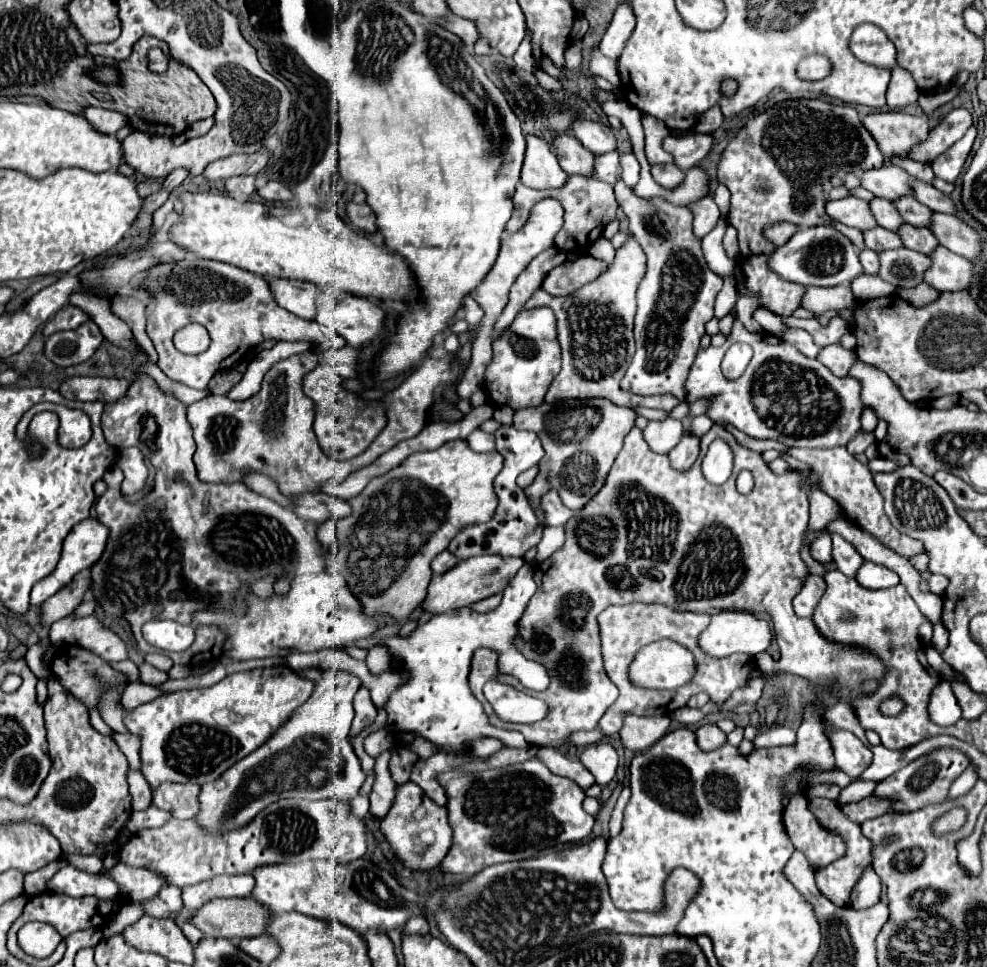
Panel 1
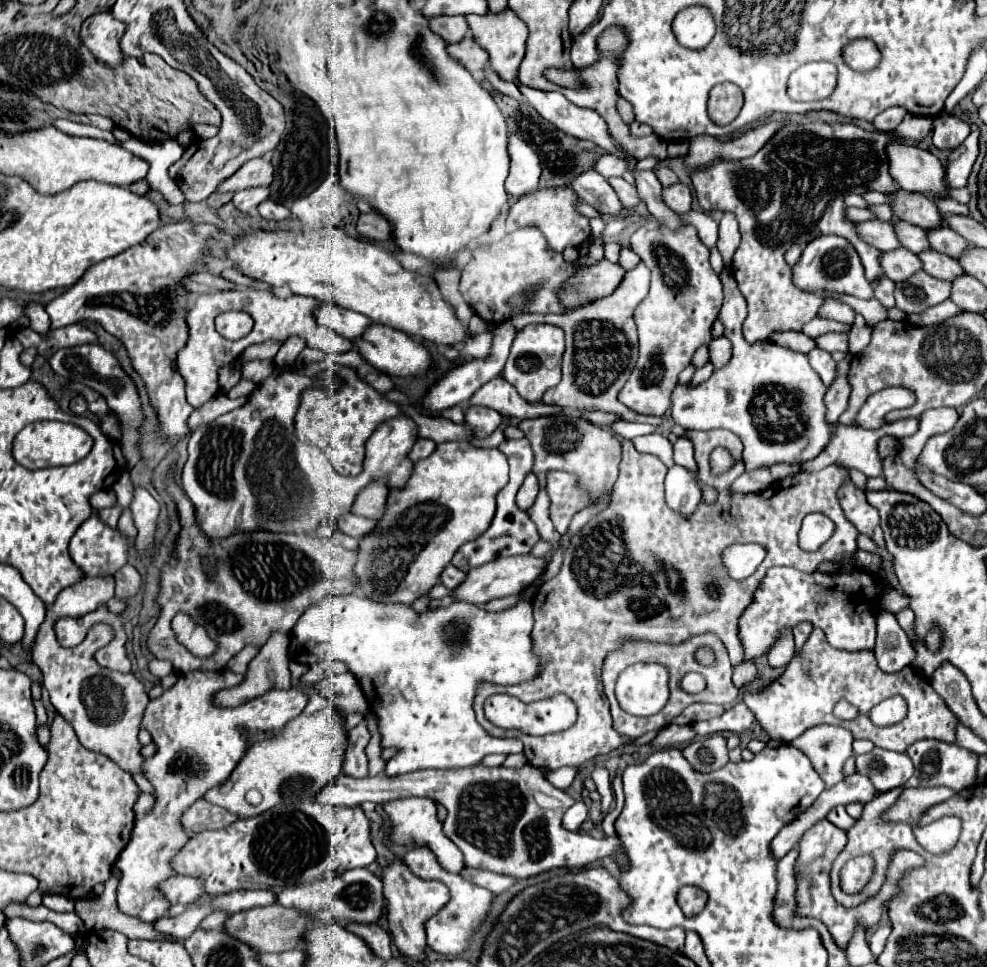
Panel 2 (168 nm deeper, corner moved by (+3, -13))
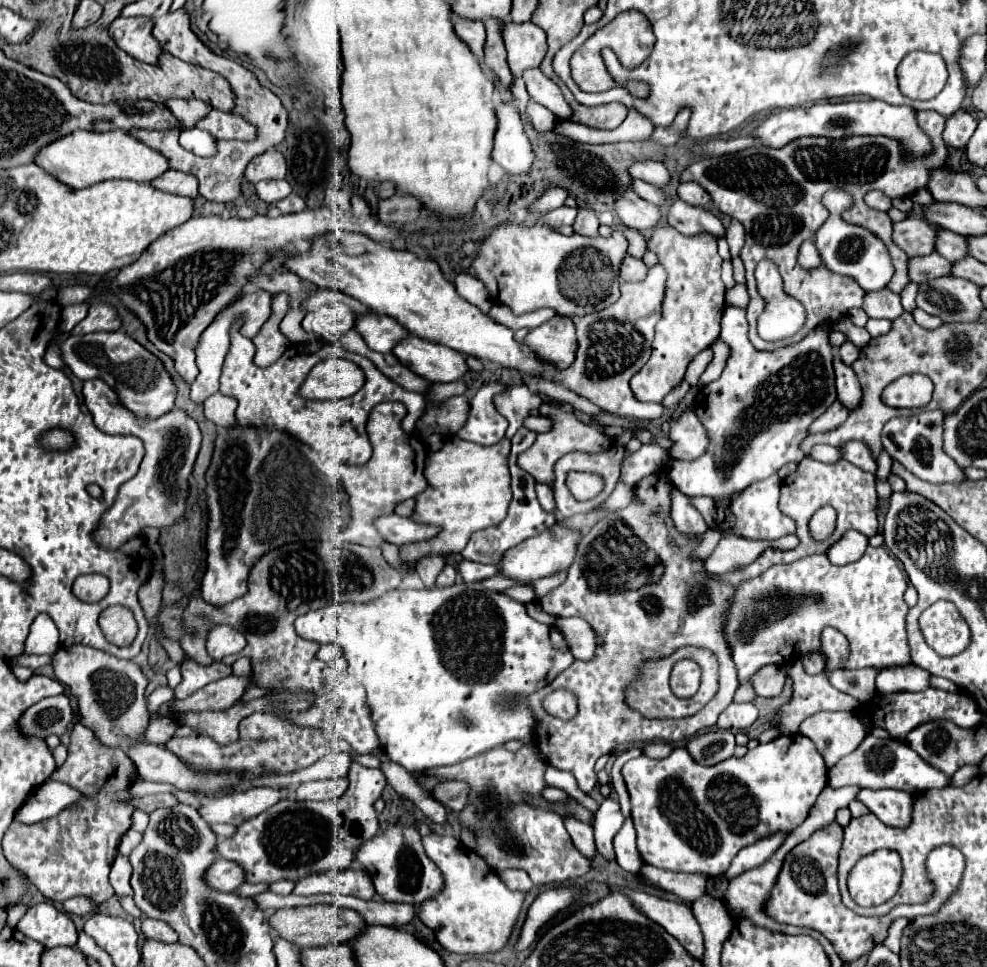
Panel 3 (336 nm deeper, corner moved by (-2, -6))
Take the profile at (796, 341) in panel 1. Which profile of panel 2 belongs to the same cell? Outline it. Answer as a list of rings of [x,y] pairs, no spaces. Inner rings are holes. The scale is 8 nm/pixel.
[[[820,348],[812,350],[808,356],[810,356],[812,368],[818,370],[822,382],[824,382],[826,386],[830,386],[830,384],[834,382],[834,378],[836,378],[836,362],[832,360],[832,356],[830,356],[828,352],[820,350]]]

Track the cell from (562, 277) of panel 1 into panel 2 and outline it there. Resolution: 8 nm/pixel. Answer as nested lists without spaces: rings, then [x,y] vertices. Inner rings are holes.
[[[600,260],[594,266],[580,270],[562,292],[562,302],[566,306],[578,306],[582,302],[594,302],[612,294],[622,282],[626,270],[620,264]]]

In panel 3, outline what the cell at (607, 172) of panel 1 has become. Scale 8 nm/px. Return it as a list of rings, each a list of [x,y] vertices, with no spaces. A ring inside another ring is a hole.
[[[633,179],[633,181],[631,181],[631,187],[633,187],[633,191],[635,191],[639,197],[643,197],[645,201],[649,201],[649,203],[653,203],[653,205],[663,205],[663,203],[669,199],[659,187],[655,187],[655,185],[647,183],[647,181],[641,181],[641,179]]]

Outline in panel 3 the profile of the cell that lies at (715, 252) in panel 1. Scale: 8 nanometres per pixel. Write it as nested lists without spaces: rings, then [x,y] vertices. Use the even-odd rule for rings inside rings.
[[[727,307],[721,319],[721,339],[731,347],[731,355],[727,361],[725,371],[721,377],[705,387],[699,389],[693,409],[703,427],[707,427],[707,433],[711,437],[709,453],[701,459],[693,461],[679,461],[669,459],[665,463],[665,471],[671,477],[671,481],[685,493],[685,495],[709,495],[717,501],[717,525],[719,529],[727,529],[733,525],[735,517],[729,513],[729,509],[723,509],[719,505],[721,499],[733,497],[735,493],[749,487],[749,483],[765,479],[779,471],[785,463],[799,463],[805,457],[805,451],[801,449],[801,441],[809,435],[809,425],[837,399],[835,391],[835,373],[831,367],[833,351],[827,341],[827,333],[831,329],[817,327],[813,329],[805,339],[799,343],[779,347],[775,351],[759,351],[755,349],[747,339],[747,319],[743,307]]]

